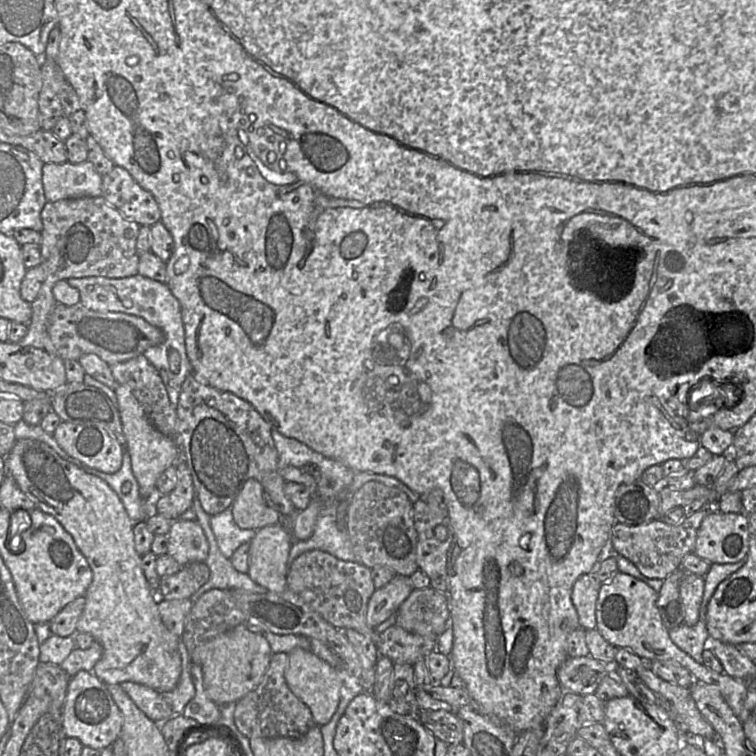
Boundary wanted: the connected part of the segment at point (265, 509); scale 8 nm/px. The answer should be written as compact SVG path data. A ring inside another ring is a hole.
M255 478L245 481L231 509L235 523L242 529L261 529L277 524L282 519L270 498L265 495L262 484Z

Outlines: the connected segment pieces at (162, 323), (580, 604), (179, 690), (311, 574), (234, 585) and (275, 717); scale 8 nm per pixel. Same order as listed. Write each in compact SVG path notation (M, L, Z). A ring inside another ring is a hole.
M140 274L124 278L90 276L69 278L66 281L71 287L79 291L79 305L97 312L122 312L135 315L162 331L164 335L163 342L146 349L143 355L158 370L166 387L170 402L173 407L176 407L181 386L171 386L170 379L173 379L179 371L186 371L186 376L188 376L192 373L192 366L186 354L185 331L180 303L171 293L167 284Z
M593 573L580 576L573 585L571 599L584 630L596 629L596 602L601 585Z
M179 640L179 652L182 662L182 671L176 687L170 691L162 693L174 714L182 714L185 706L195 696L195 686L191 679L190 666L191 659L185 644Z
M311 550L299 555L289 565L287 589L303 599L334 627L354 629L370 637L376 645L380 633L366 622L368 601L376 590L371 574L371 569L360 563L340 560L321 550Z
M195 489L192 508L196 513L196 520L202 527L208 541L209 554L204 562L210 569L208 581L190 597L192 603L195 603L205 592L211 589L242 589L256 594L268 592L265 587L255 583L248 573L237 571L232 566L230 559L223 556L210 526L210 516L202 508Z
M272 653L270 664L257 688L240 699L235 707L234 722L238 731L247 738L298 738L316 725L312 713L293 692L285 680L288 654Z

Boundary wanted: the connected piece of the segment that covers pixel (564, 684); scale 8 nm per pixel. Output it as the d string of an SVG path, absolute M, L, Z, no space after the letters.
M590 655L568 657L557 671L558 681L564 692L581 696L594 694L601 680L613 675L613 665L604 664Z

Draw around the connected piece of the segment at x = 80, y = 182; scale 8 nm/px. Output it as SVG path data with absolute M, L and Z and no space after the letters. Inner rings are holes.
M88 160L78 164L69 161L45 163L42 167L43 190L49 202L99 197L102 194L102 177Z

